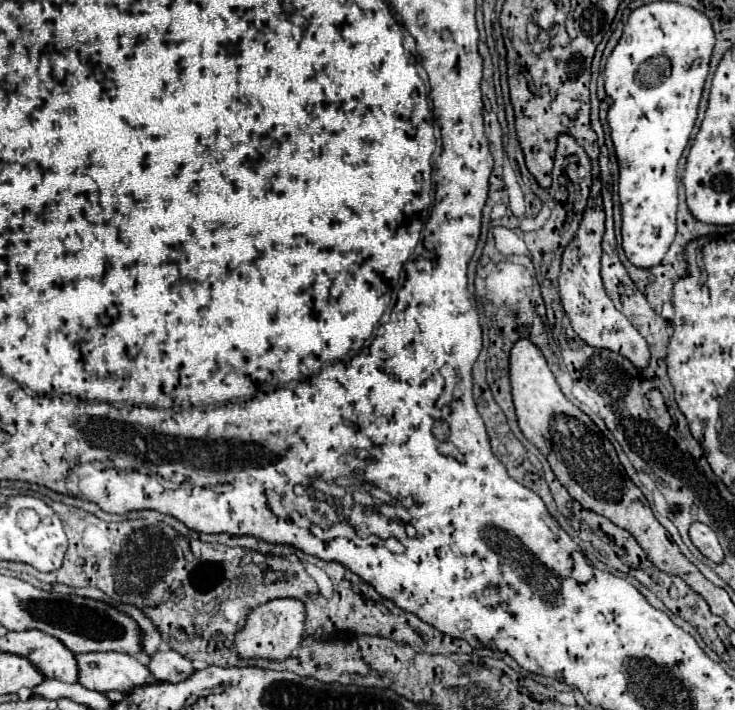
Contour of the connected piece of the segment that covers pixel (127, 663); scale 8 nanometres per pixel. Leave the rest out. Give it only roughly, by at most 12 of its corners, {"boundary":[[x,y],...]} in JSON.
{"boundary":[[120,652],[76,654],[78,682],[98,692],[130,692],[150,670]]}

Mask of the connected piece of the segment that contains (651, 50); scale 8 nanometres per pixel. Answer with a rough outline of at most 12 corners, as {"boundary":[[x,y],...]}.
{"boundary":[[636,8],[604,66],[622,248],[676,234],[712,22]]}

